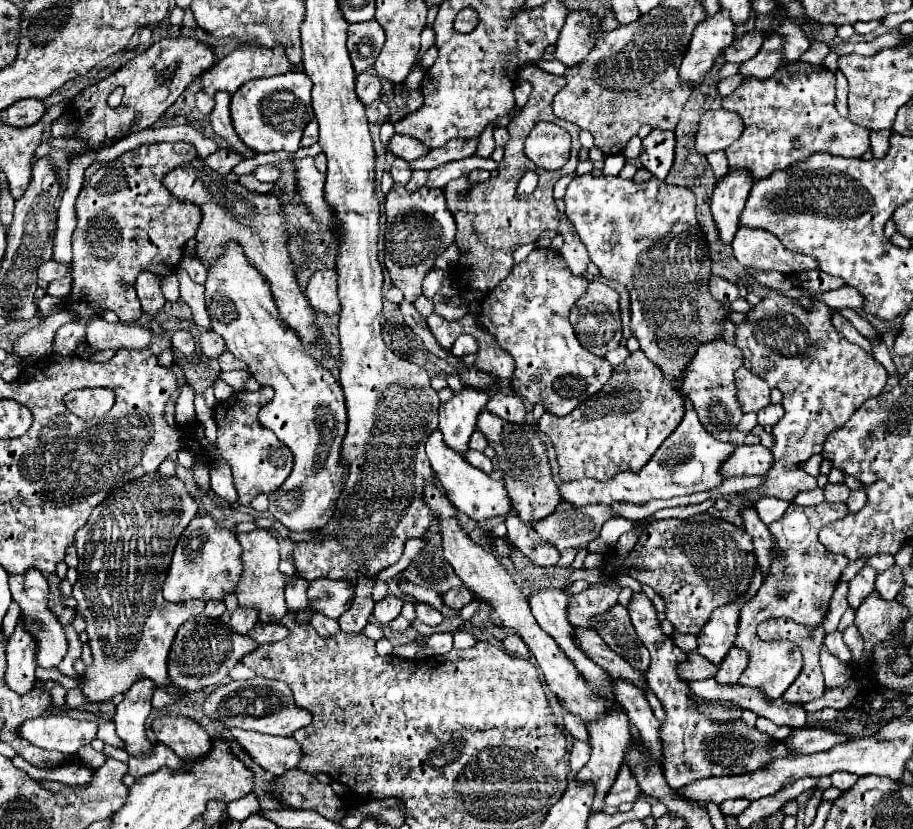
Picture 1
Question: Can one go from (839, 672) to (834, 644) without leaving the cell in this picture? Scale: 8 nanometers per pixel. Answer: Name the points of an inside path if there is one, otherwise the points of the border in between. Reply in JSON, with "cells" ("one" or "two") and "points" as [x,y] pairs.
{"cells":"two","points":[[823,645],[826,647],[826,650],[830,652],[832,656],[838,658],[839,661],[845,663],[852,663]]}

